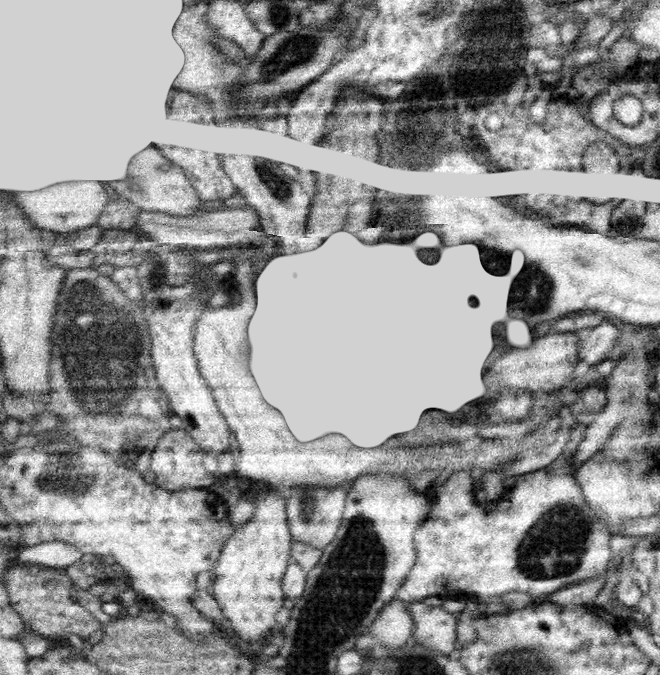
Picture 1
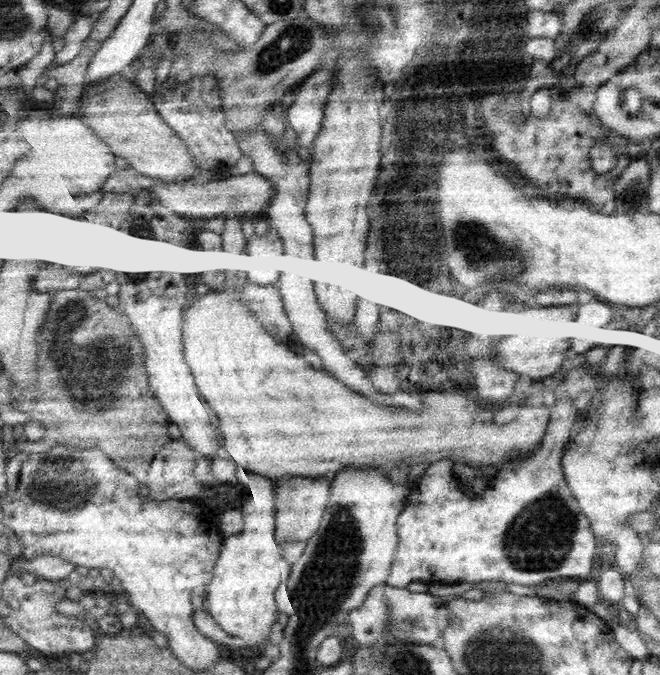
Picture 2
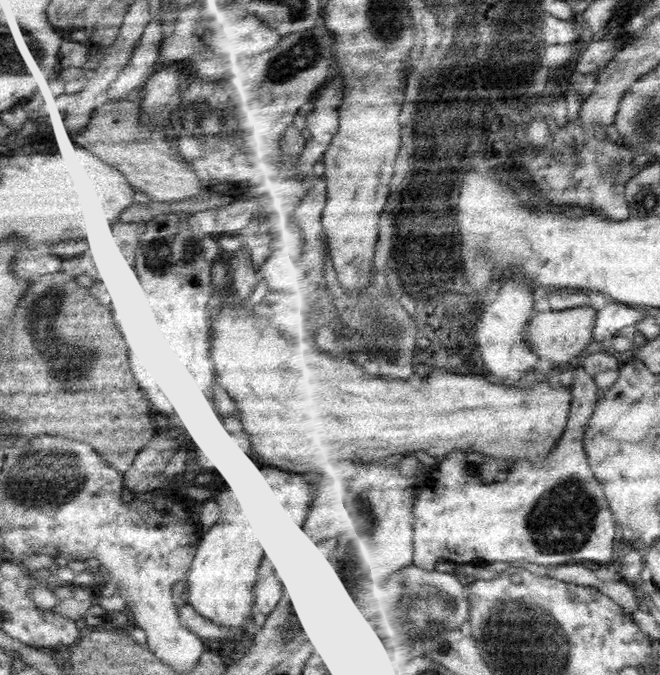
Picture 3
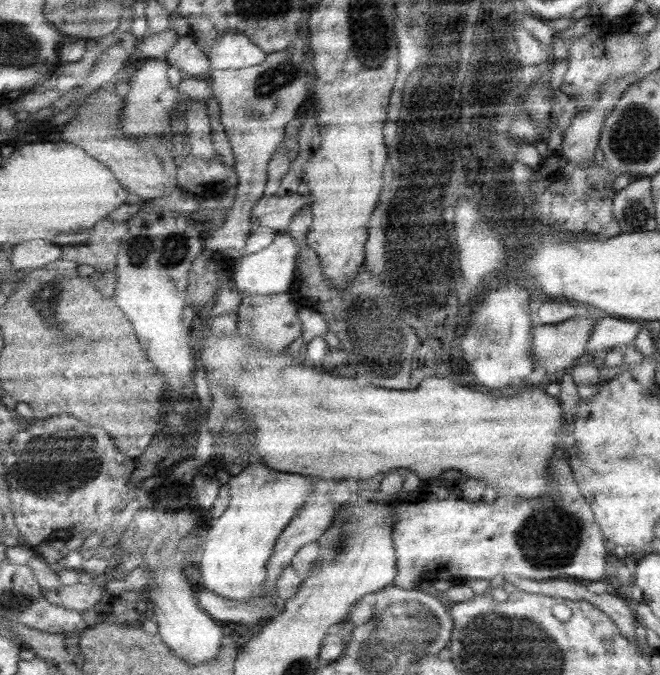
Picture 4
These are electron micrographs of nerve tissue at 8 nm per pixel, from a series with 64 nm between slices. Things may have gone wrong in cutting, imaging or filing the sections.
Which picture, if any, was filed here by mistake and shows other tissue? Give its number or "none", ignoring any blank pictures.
none

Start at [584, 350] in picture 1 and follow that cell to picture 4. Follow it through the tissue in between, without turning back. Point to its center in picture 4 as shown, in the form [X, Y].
[608, 332]

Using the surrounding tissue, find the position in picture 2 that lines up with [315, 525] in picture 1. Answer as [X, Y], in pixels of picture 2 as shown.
[299, 513]

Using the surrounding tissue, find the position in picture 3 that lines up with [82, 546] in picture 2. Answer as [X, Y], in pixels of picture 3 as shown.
[65, 539]

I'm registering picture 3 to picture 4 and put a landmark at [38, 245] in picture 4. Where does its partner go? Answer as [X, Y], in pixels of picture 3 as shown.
[31, 258]

